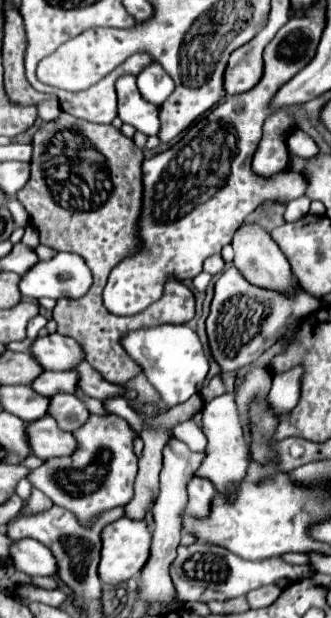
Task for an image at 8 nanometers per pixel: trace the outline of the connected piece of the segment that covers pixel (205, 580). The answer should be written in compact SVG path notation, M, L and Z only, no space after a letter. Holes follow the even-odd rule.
M193 544L193 546L179 546L177 558L171 564L171 580L175 586L175 596L183 602L211 602L211 600L231 600L243 596L255 588L273 584L279 578L289 580L303 580L315 574L313 566L295 566L285 562L283 558L271 560L243 560L229 552L227 548L215 544ZM187 564L187 566L185 566Z

